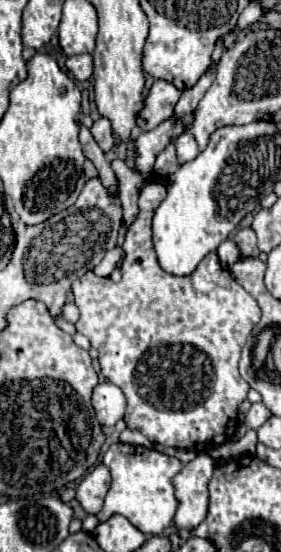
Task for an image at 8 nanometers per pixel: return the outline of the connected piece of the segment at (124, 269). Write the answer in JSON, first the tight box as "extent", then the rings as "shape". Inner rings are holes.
{"extent":[72,178,260,452],"shape":[[[150,178],[140,190],[140,212],[126,232],[124,262],[120,266],[122,278],[118,284],[110,278],[98,278],[90,270],[72,282],[74,304],[80,310],[76,330],[100,352],[98,362],[104,378],[124,392],[128,402],[124,422],[128,428],[140,430],[154,444],[200,452],[224,444],[234,436],[238,406],[246,400],[250,388],[238,372],[240,350],[252,328],[260,322],[260,308],[232,278],[230,270],[218,264],[216,252],[210,252],[188,276],[174,276],[160,268],[152,244],[152,216],[164,198],[166,186],[162,178]]]}

